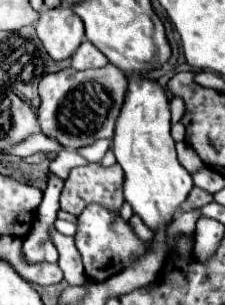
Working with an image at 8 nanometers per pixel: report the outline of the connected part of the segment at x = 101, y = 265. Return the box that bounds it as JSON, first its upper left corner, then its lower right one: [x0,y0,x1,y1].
[74,204,152,282]

